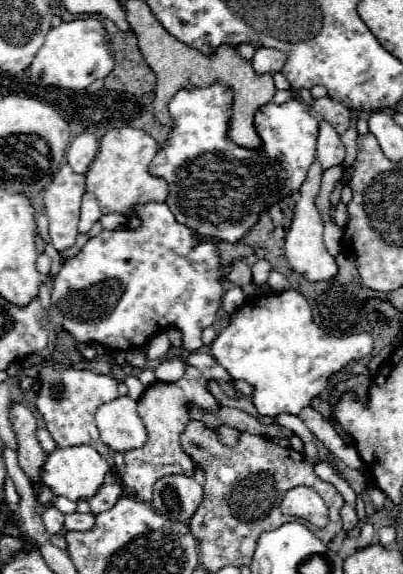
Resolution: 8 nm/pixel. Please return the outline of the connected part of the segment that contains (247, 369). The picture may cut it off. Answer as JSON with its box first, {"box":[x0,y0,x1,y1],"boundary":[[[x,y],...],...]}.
{"box":[211,290,373,416],"boundary":[[[293,290],[249,298],[231,314],[225,330],[221,330],[211,344],[211,356],[233,380],[245,380],[255,386],[251,400],[263,416],[275,416],[279,412],[299,414],[315,396],[329,388],[329,378],[335,372],[369,356],[371,350],[373,338],[369,334],[351,334],[343,338],[323,334],[313,322],[305,298]]]}

